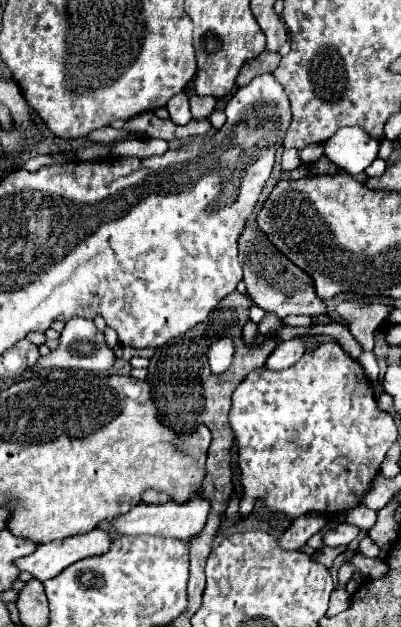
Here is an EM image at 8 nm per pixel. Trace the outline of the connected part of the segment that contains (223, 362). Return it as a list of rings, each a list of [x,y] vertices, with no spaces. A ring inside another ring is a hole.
[[[225,338],[225,342],[213,342],[213,346],[209,348],[207,356],[209,356],[209,366],[215,374],[221,374],[229,368],[231,360],[233,360],[233,352],[235,352],[235,346],[233,346],[233,340]]]

